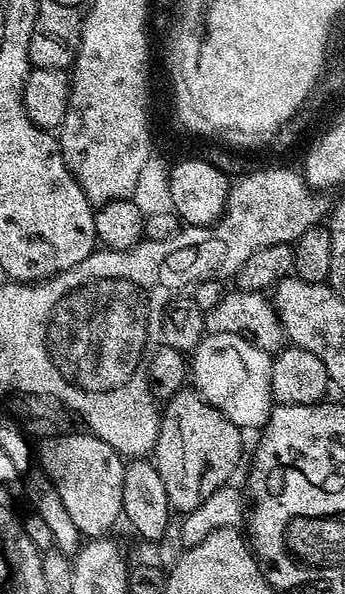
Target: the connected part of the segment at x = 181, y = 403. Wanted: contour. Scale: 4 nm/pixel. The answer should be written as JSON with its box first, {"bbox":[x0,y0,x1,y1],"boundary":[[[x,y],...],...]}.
{"bbox":[153,387,244,513],"boundary":[[[184,387],[173,395],[171,399],[166,400],[164,407],[162,408],[161,414],[159,416],[159,432],[157,433],[157,441],[155,442],[155,450],[153,452],[153,462],[157,469],[157,472],[161,475],[162,484],[165,485],[165,490],[168,493],[168,501],[171,504],[172,512],[179,513],[188,513],[191,512],[203,501],[208,500],[217,489],[221,489],[222,486],[230,484],[233,477],[231,474],[235,471],[235,466],[239,463],[239,458],[243,455],[243,436],[244,432],[234,424],[233,421],[225,415],[225,413],[217,410],[212,404],[206,402],[203,399],[203,396],[193,387]]]}

